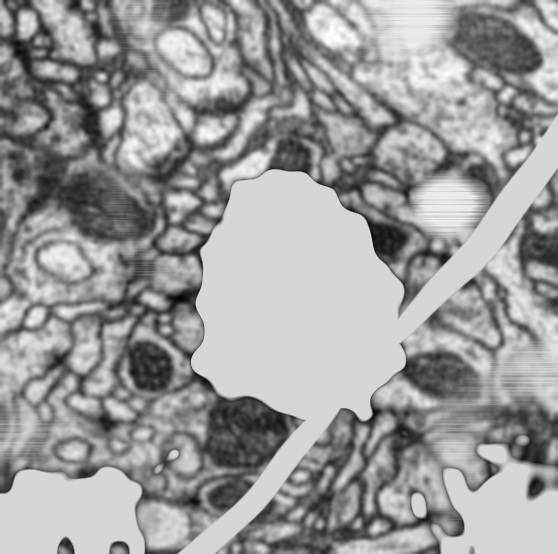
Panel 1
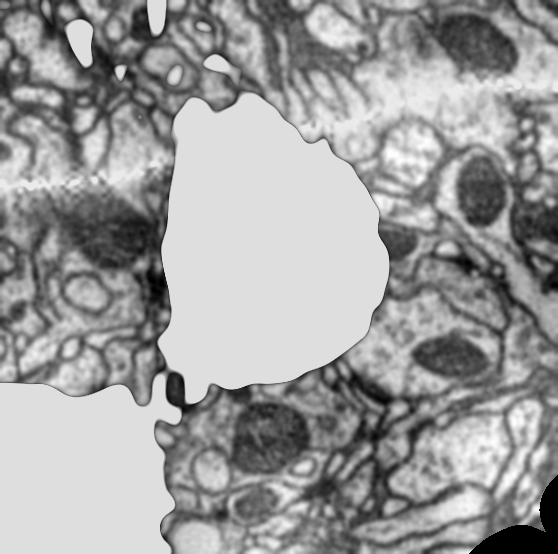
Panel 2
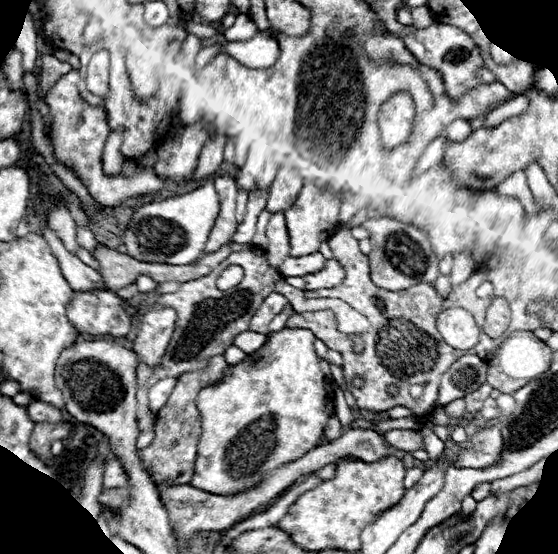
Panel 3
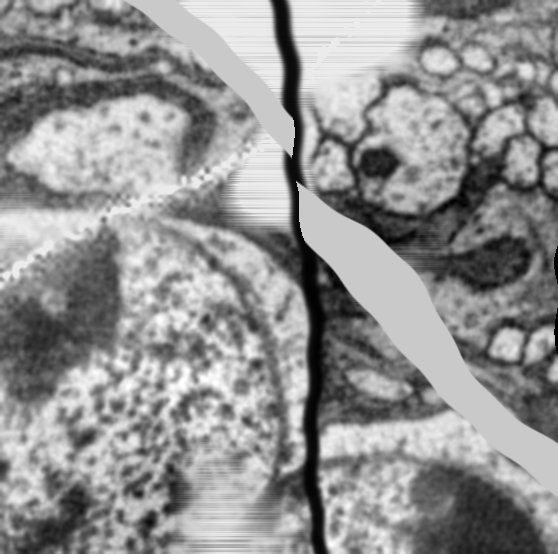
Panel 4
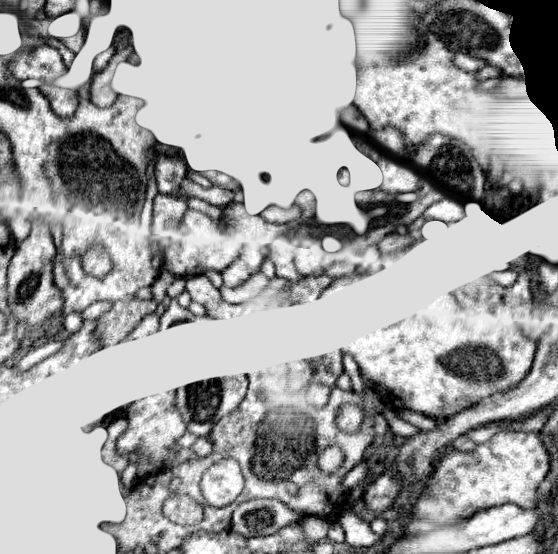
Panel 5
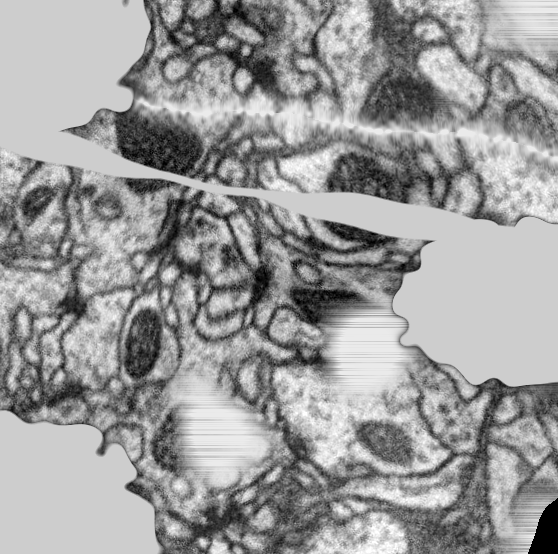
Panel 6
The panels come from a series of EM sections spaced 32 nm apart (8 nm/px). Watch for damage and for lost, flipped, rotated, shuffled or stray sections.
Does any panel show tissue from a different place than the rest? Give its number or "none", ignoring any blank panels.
4

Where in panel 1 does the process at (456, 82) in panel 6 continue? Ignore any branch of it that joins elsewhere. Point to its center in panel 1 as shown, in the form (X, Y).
(325, 25)

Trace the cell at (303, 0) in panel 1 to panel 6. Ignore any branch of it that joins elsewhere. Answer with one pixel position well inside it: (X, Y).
(427, 31)

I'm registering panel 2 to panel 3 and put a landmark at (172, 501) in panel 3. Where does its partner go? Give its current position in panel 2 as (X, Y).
(526, 330)

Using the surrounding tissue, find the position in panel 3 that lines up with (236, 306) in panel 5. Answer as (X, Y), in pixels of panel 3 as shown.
(347, 279)

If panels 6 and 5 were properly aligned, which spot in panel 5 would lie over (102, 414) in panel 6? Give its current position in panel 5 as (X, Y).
(189, 472)

